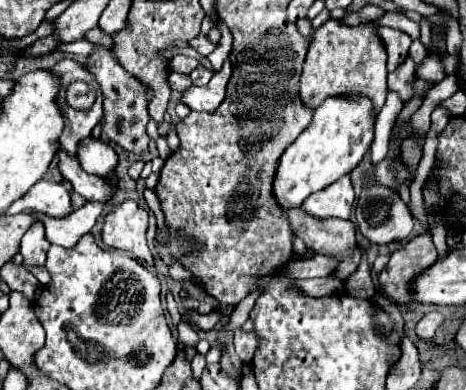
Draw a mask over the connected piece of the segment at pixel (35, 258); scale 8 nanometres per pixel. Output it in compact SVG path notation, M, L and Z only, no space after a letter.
M35 222L23 236L19 254L23 256L23 266L33 268L33 266L45 266L47 260L47 250L49 242L45 238L45 226L41 222Z

